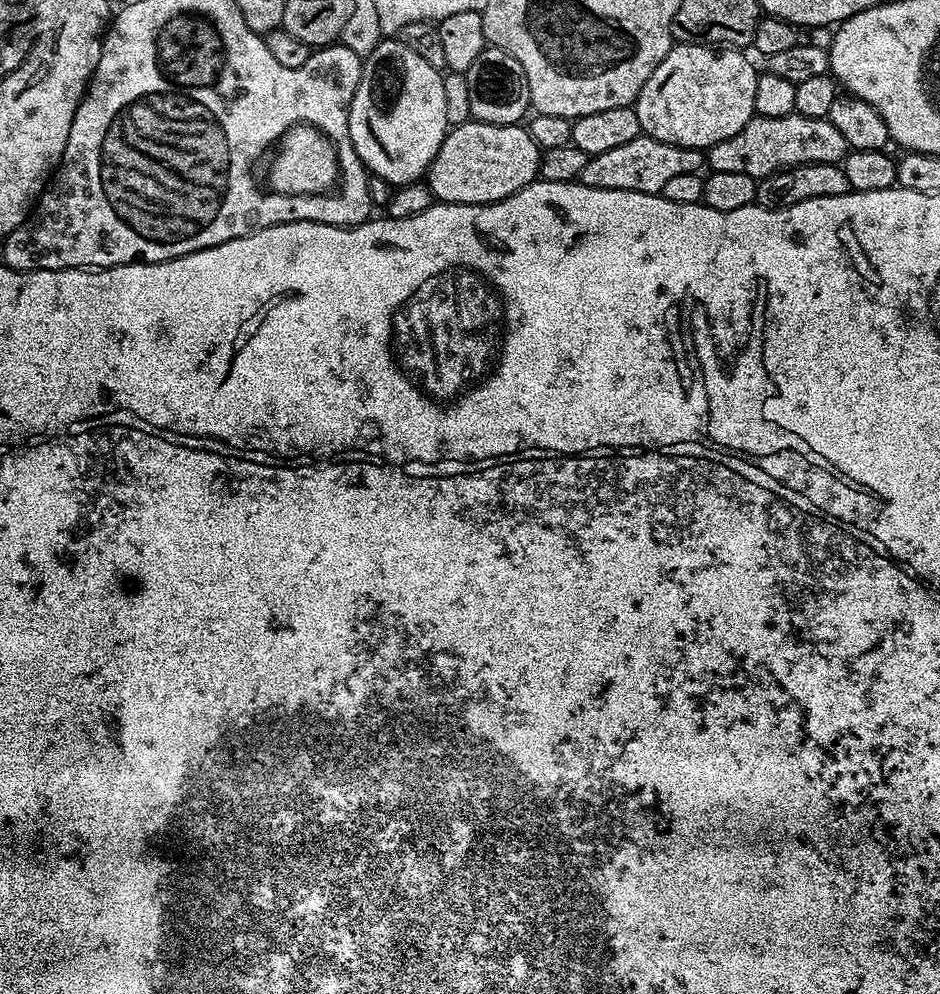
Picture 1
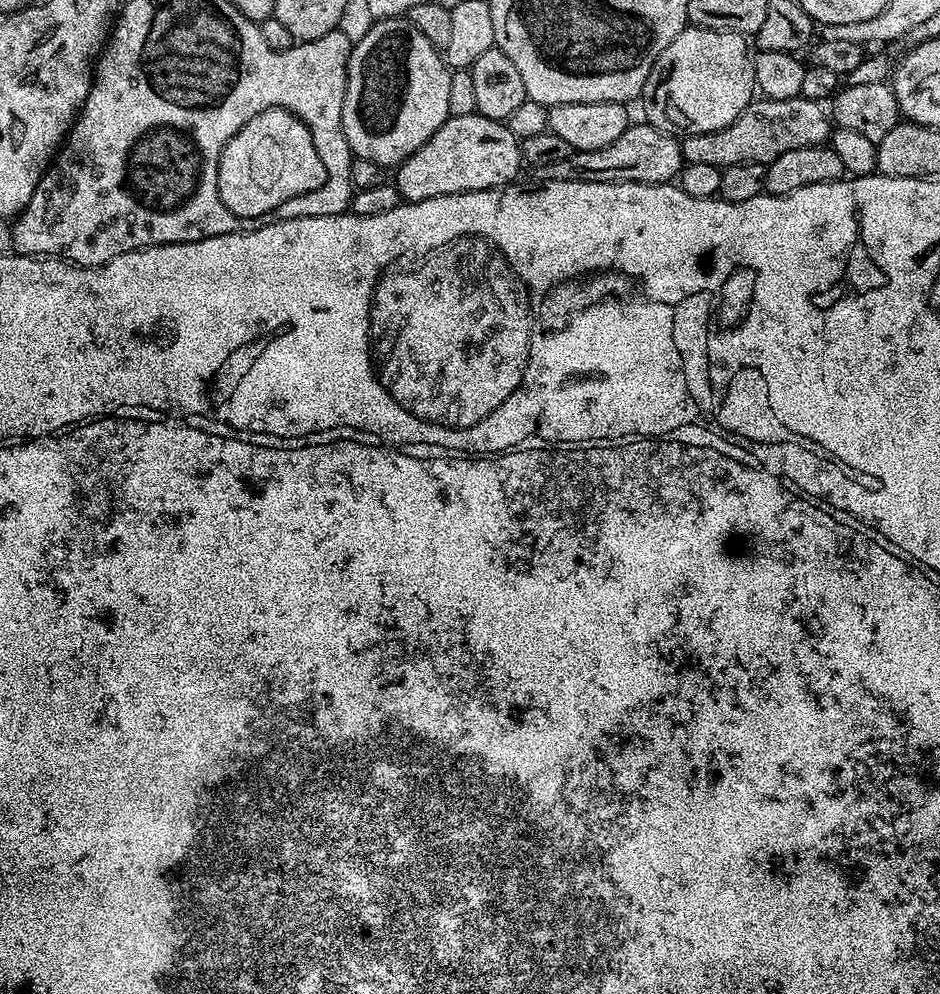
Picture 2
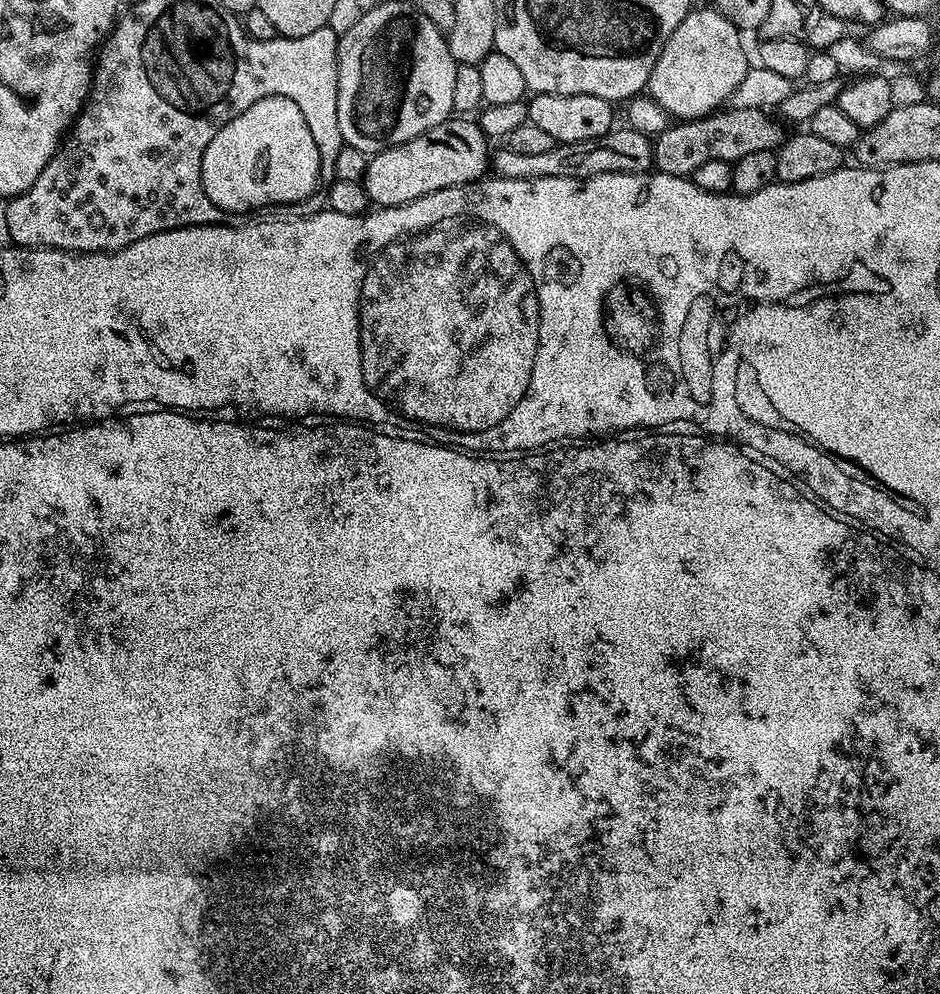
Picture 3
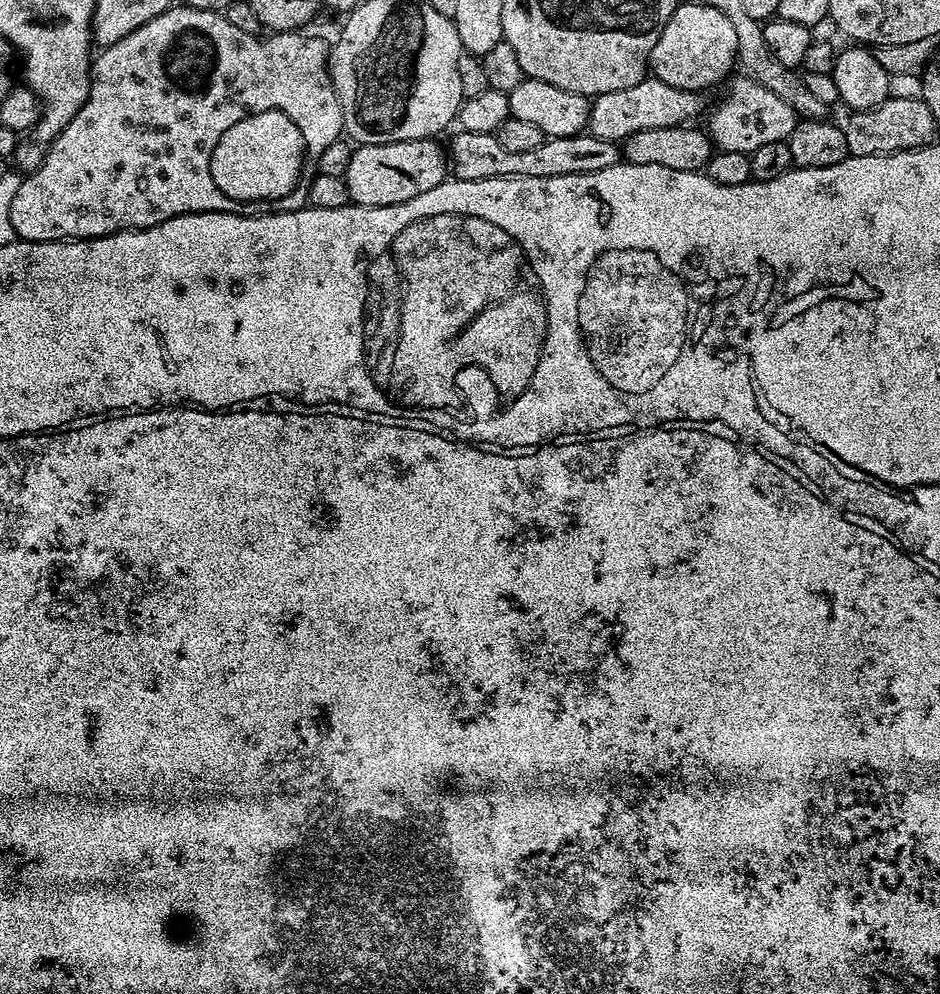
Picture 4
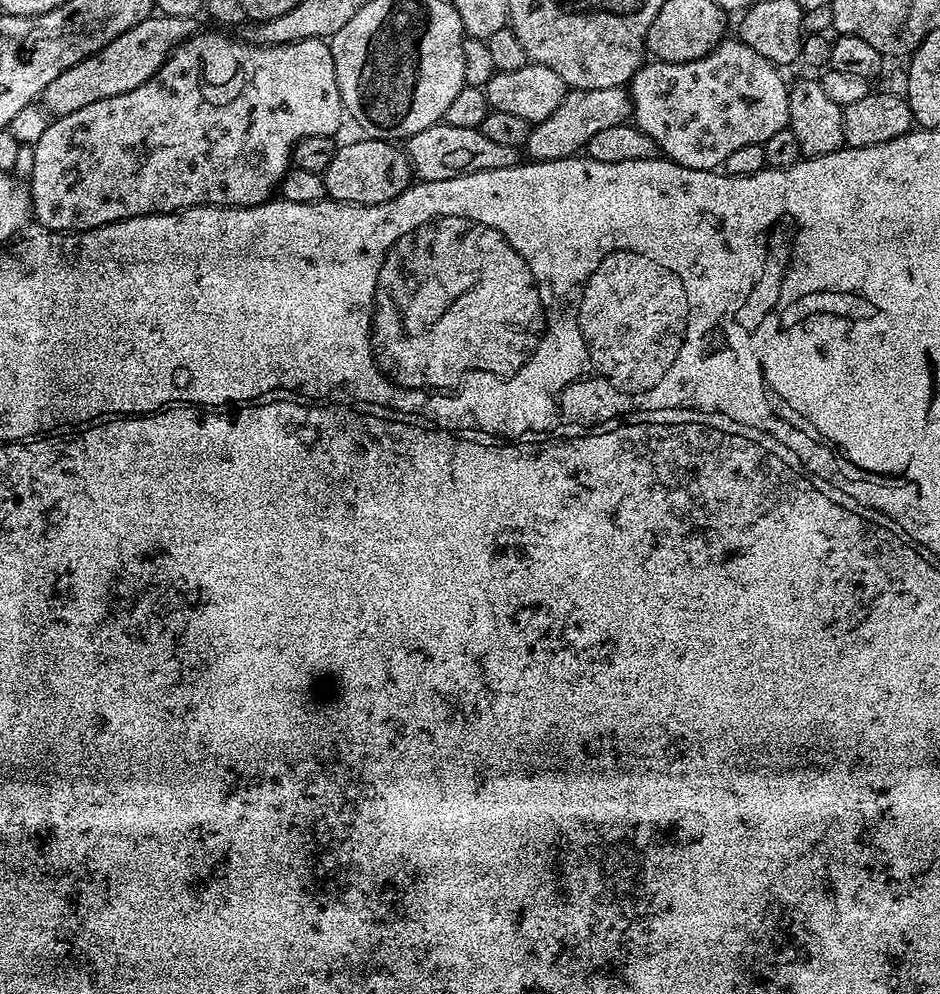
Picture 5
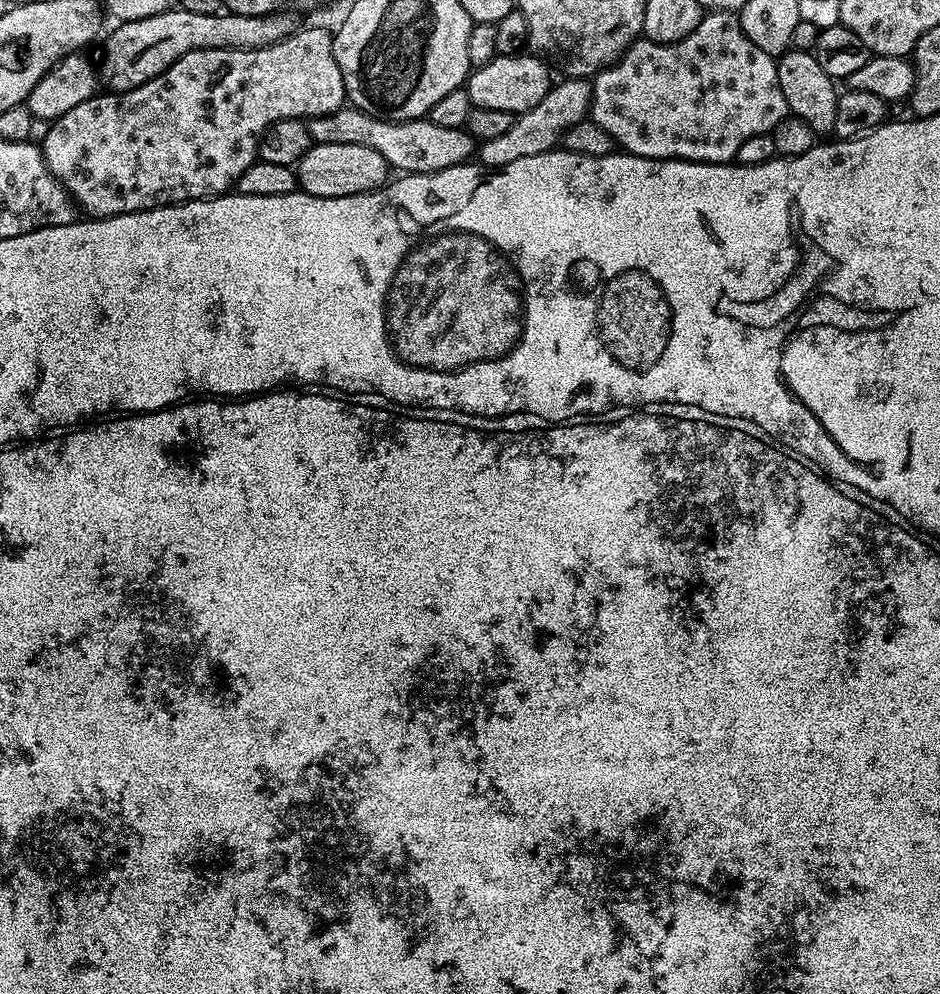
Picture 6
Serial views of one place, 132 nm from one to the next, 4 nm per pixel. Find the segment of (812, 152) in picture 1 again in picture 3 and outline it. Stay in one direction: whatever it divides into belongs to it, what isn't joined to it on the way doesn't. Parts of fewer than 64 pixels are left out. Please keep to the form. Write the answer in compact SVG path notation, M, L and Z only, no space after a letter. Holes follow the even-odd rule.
M733 107L727 110L717 110L710 116L699 116L696 120L672 122L669 123L665 132L655 137L652 162L655 171L688 178L694 170L698 170L698 166L706 162L735 164L738 158L751 154L753 150L779 148L786 139L786 131L784 132L783 127L785 128L785 125L775 115L768 112Z

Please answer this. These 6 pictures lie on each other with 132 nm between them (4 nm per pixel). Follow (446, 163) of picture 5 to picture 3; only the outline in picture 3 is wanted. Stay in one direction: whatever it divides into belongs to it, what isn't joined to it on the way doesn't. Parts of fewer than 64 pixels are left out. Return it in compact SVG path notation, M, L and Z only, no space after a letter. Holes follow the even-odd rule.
M616 126L602 138L594 138L590 142L557 144L543 154L514 154L514 150L504 146L497 156L495 153L491 157L490 168L501 180L529 180L547 176L572 176L576 180L585 180L611 172L647 172L653 167L653 147L653 137L627 126Z

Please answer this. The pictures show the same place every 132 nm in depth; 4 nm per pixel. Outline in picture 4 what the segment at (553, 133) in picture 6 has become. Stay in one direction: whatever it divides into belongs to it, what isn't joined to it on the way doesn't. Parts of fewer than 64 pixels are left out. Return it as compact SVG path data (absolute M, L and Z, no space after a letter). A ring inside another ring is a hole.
M645 78L634 86L626 86L626 90L614 90L610 94L595 97L591 101L587 131L603 140L623 142L630 134L638 134L638 130L662 130L662 126L684 126L695 121L692 120L695 116L705 115L702 97L700 92L666 86L666 82L661 80Z

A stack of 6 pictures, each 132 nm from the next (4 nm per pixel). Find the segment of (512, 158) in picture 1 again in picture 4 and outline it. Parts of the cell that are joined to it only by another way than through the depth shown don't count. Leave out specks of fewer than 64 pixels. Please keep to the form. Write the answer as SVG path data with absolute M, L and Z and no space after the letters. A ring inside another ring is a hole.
M429 138L359 145L343 176L349 201L362 206L394 206L398 202L410 202L410 198L418 198L418 194L426 194L426 190L434 190L434 186L450 176L450 156L440 142Z

